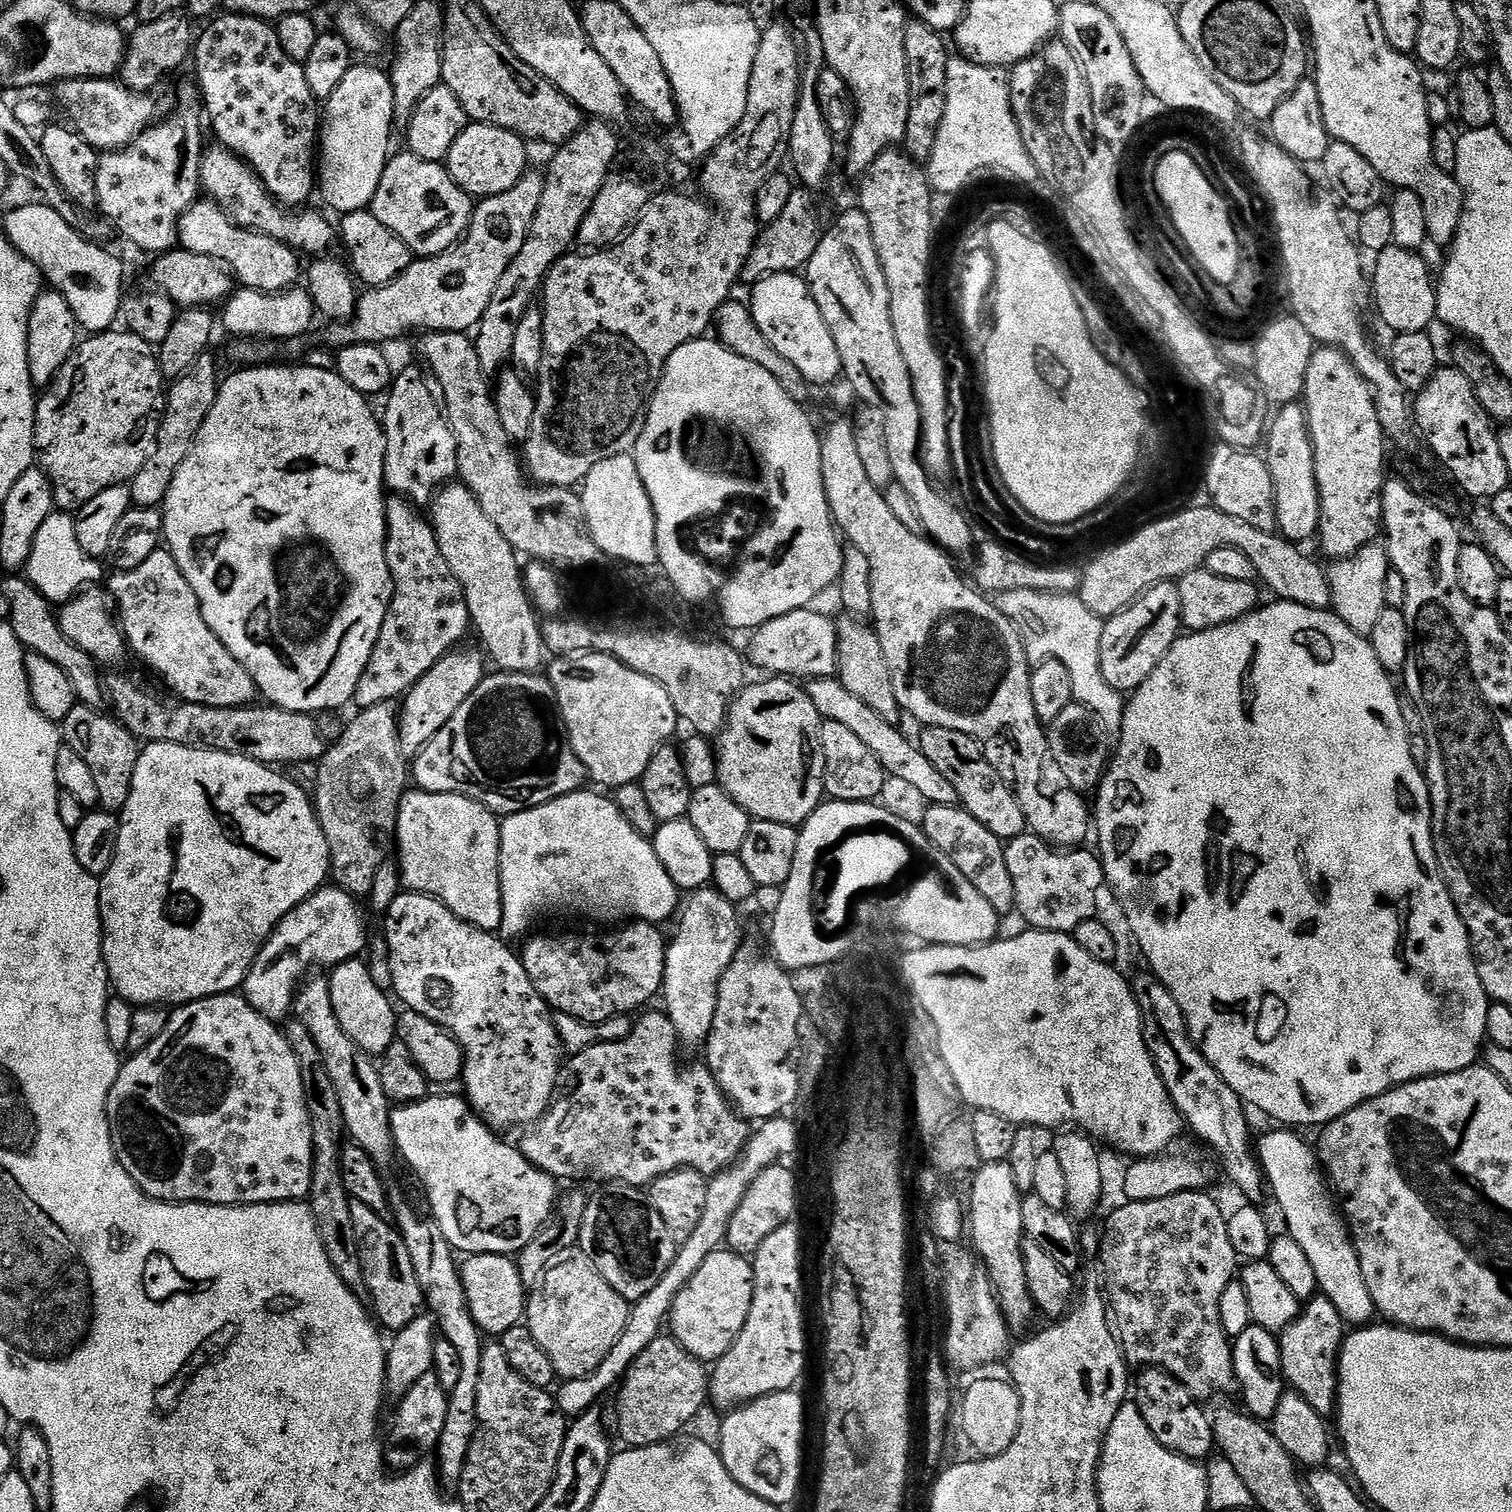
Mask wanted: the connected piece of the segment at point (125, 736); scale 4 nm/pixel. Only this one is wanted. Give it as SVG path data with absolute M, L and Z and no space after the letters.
M77 706L66 714L62 721L63 743L86 764L94 778L99 807L105 812L118 814L124 809L130 794L132 775L136 759L140 756L141 745L136 737L124 729L124 725L111 715L102 716L90 706Z

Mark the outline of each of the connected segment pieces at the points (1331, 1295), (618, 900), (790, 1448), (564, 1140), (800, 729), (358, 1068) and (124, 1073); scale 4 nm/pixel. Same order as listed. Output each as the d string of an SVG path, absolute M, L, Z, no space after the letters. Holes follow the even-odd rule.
M1276 1131L1280 1132L1268 1132L1258 1140L1258 1163L1271 1195L1272 1192L1276 1195L1276 1204L1288 1227L1285 1228L1287 1235L1292 1237L1293 1245L1308 1259L1314 1270L1317 1289L1331 1302L1345 1325L1367 1325L1374 1316L1370 1290L1366 1290L1362 1266L1358 1266L1350 1233L1345 1221L1338 1215L1316 1153L1296 1137L1299 1135L1295 1131Z
M577 790L568 796L563 796L557 800L546 802L537 808L527 808L525 812L519 812L513 816L503 817L499 821L500 826L500 862L498 871L500 874L500 905L502 906L502 922L498 929L499 935L505 941L519 941L527 937L533 931L532 927L539 922L543 916L581 916L584 920L601 920L604 926L612 926L617 922L643 922L649 926L663 925L663 920L668 920L677 915L678 905L681 903L682 896L674 886L670 874L658 862L654 854L651 843L645 837L636 832L630 824L600 796L591 796L588 792Z
M799 1391L773 1392L723 1417L718 1451L726 1470L750 1494L783 1506L800 1488L800 1455L804 1452L804 1400Z
M658 1011L658 1013L652 1012L649 1016L642 1017L638 1022L636 1020L631 1025L629 1033L621 1040L597 1042L578 1053L569 1055L562 1068L566 1080L568 1076L568 1085L565 1088L563 1085L558 1099L540 1117L535 1127L523 1133L523 1135L525 1134L524 1141L519 1141L518 1144L522 1155L538 1170L542 1170L547 1176L551 1176L557 1182L563 1182L563 1180L580 1180L583 1176L593 1176L596 1180L605 1180L608 1183L605 1185L608 1186L625 1184L628 1187L625 1189L628 1190L636 1190L632 1188L647 1189L655 1180L671 1172L691 1170L705 1178L711 1178L720 1172L724 1172L727 1168L731 1168L739 1160L740 1155L744 1152L744 1147L748 1144L748 1137L750 1135L749 1121L745 1120L739 1111L733 1107L728 1097L724 1095L724 1091L718 1086L718 1082L712 1076L712 1071L708 1067L683 1068L680 1065L680 1052L676 1049L676 1046L678 1047L678 1039L674 1026L671 1025L667 1016Z
M764 678L761 684L749 683L736 693L735 700L728 706L728 715L724 717L724 727L720 729L714 740L714 753L716 758L716 779L722 791L742 811L748 813L752 820L765 820L779 824L803 825L814 807L814 800L807 796L808 792L808 744L810 748L810 724L808 719L817 715L816 707L810 702L807 691L799 683L788 678Z
M327 979L311 980L297 991L294 1001L295 1015L300 1015L297 1016L299 1023L304 1025L320 1052L319 1063L330 1087L336 1091L347 1139L352 1139L352 1144L363 1151L372 1164L388 1164L392 1156L394 1160L394 1145L390 1106L380 1085L380 1073L374 1067L373 1061L353 1046L338 1026L330 1002ZM360 1072L364 1073L360 1076Z
M238 994L211 996L181 1004L169 1015L166 1026L146 1050L129 1055L108 1095L108 1129L116 1161L136 1188L150 1200L166 1204L221 1204L235 1208L246 1204L287 1204L305 1199L312 1177L312 1139L308 1126L308 1092L302 1082L300 1061L292 1053L288 1037L275 1023L259 1016Z

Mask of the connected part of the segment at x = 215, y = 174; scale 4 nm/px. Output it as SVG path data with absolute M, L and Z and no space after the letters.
M219 147L203 153L199 161L200 187L203 195L215 204L237 228L245 228L259 232L277 240L286 248L291 248L296 254L309 252L309 257L316 258L328 248L328 243L334 240L334 228L328 225L324 216L308 210L283 210L273 201L264 185L256 178L255 173L239 157Z

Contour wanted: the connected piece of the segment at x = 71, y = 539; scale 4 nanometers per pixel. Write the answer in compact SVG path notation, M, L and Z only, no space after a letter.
M63 510L53 511L52 515L42 522L42 530L32 546L32 556L28 559L26 579L49 605L63 606L77 594L83 593L91 580L105 579L106 568L99 560L92 560L82 554L76 538L76 521Z

